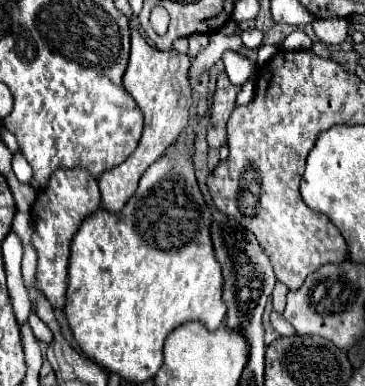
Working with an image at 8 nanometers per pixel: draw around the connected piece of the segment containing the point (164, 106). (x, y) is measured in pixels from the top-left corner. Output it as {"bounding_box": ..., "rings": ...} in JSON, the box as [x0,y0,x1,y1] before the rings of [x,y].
{"bounding_box":[100,29,192,213],"rings":[[[132,29],[132,49],[126,73],[122,77],[122,85],[132,95],[136,105],[140,107],[144,115],[144,131],[142,139],[136,147],[136,151],[118,167],[112,171],[106,171],[100,179],[100,193],[102,193],[102,207],[110,213],[120,213],[120,209],[126,205],[126,201],[136,193],[138,181],[144,175],[144,171],[164,155],[164,151],[178,139],[180,131],[188,123],[188,111],[192,105],[192,89],[188,85],[188,67],[190,59],[186,53],[176,51],[160,51],[156,47],[150,47],[146,39],[140,35],[138,29]]]}

